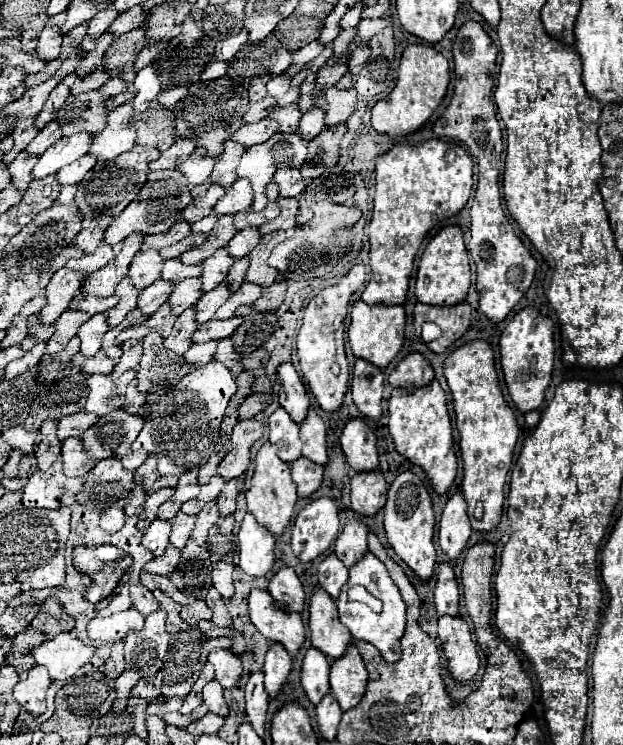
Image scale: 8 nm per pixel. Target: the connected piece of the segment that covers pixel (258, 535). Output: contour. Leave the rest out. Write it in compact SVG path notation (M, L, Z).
M246 512L240 532L238 532L238 548L240 548L240 568L250 576L264 576L274 564L274 536L254 520L250 512Z

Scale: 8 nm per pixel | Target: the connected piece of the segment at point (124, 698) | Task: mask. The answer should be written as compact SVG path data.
M129 669L124 671L115 680L117 699L111 707L112 712L118 713L126 709L128 699L131 696L132 688L134 688L139 679L140 676L138 672Z

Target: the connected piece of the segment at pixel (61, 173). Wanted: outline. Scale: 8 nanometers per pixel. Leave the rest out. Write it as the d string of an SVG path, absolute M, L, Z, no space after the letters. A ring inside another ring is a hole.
M86 154L86 156L82 156L82 158L78 158L76 162L68 164L66 168L58 170L58 172L56 172L56 178L58 178L58 182L60 182L62 186L78 184L78 182L84 178L84 174L86 174L94 164L96 164L96 158L90 156L90 154Z

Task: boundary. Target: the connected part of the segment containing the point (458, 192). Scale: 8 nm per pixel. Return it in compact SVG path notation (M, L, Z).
M430 138L420 144L398 142L388 152L376 156L376 194L374 194L374 214L368 224L370 230L370 268L372 278L362 292L362 300L368 304L404 304L408 280L412 274L414 256L432 228L432 218L444 220L460 212L472 190L472 156L454 142L444 142Z

